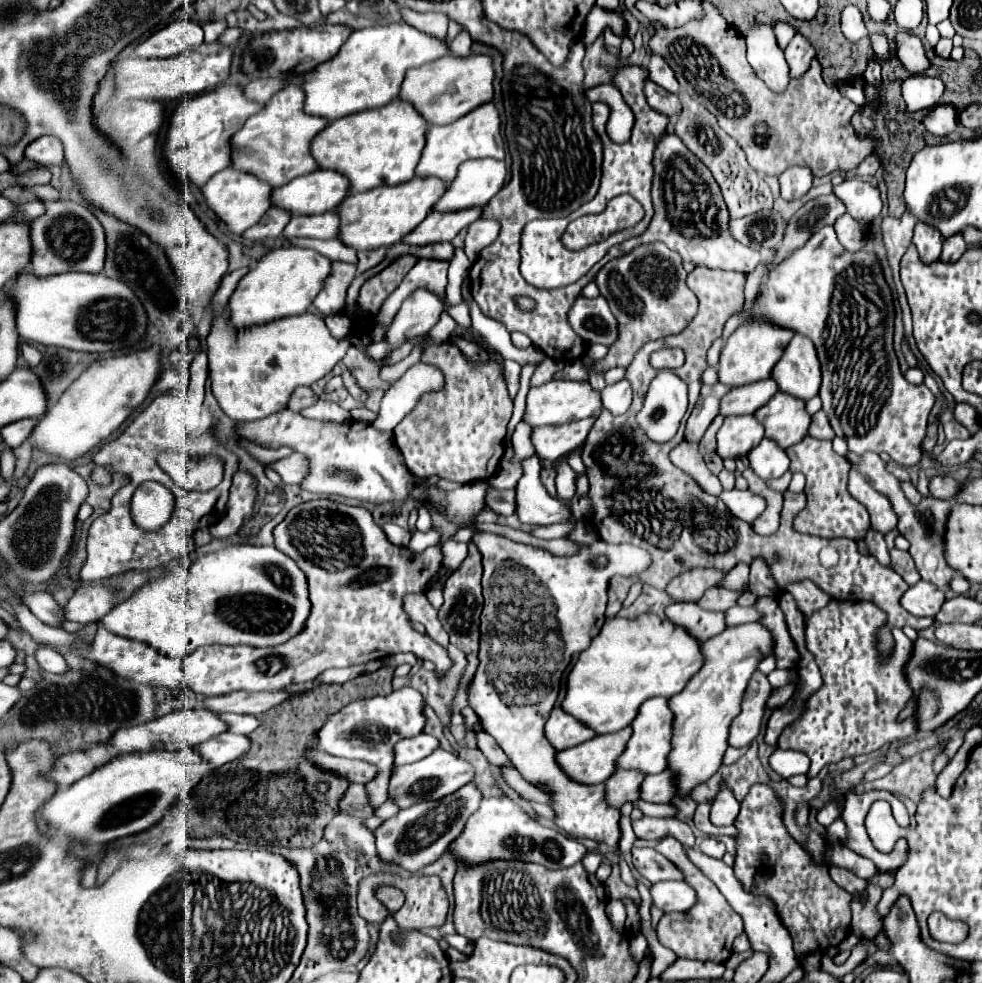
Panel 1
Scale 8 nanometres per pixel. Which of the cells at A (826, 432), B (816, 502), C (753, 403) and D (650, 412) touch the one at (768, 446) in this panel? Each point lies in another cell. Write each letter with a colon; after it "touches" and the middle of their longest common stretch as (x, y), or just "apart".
A: apart
B: touches (788, 458)
C: apart
D: apart

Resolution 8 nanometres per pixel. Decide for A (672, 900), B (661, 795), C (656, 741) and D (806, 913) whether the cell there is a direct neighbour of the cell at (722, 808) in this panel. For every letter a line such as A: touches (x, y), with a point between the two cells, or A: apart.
A: apart
B: apart
C: apart
D: touches (738, 813)

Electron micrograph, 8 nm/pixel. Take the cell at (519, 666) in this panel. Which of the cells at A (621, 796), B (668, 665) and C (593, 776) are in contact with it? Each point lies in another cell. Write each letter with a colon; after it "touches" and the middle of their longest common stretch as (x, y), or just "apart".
A: touches (607, 800)
B: touches (592, 639)
C: touches (573, 778)

